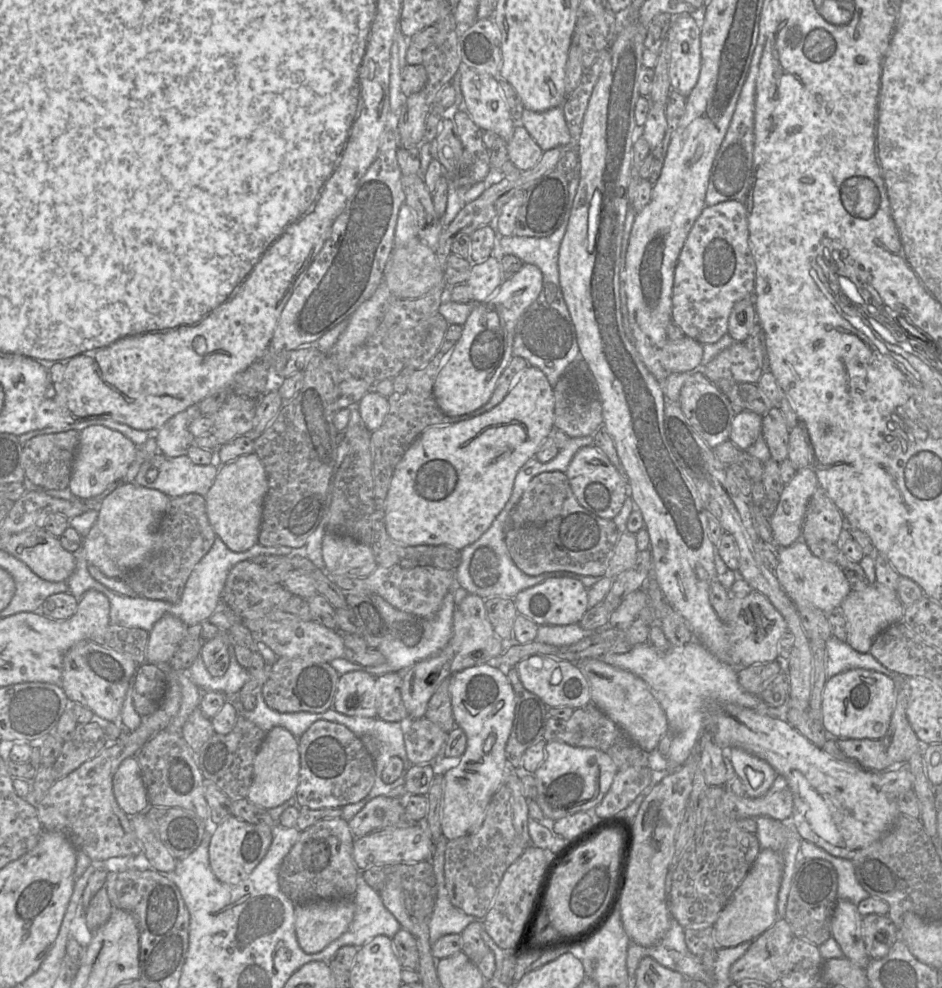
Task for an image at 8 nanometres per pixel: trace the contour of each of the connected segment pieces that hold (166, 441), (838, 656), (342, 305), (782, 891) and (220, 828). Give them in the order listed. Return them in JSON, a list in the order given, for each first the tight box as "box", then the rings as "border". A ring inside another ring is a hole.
[{"box":[153,405,202,458],"border":[[[192,405],[171,417],[161,428],[153,433],[158,451],[167,458],[174,458],[187,454],[191,446],[192,437],[189,424],[202,416],[197,405]]]},{"box":[825,636,902,685],"border":[[[834,636],[826,641],[825,670],[827,679],[841,672],[858,668],[882,673],[893,679],[898,685],[902,683],[902,675],[887,669],[869,652],[860,653]]]},{"box":[270,125,405,358],"border":[[[394,125],[382,134],[376,157],[349,199],[343,212],[334,221],[331,232],[313,261],[306,268],[291,297],[281,312],[270,341],[275,358],[287,351],[315,344],[326,332],[348,319],[376,291],[384,278],[384,269],[394,249],[394,234],[398,213],[405,204],[403,174],[397,160],[399,138]]]},{"box":[754,817,801,919],"border":[[[769,817],[754,818],[757,824],[756,837],[761,849],[772,849],[784,859],[784,869],[777,899],[777,918],[785,919],[786,904],[795,873],[797,854],[801,841],[798,833],[787,822]]]},{"box":[209,816,273,885],"border":[[[228,816],[215,827],[209,844],[209,863],[215,877],[222,883],[236,885],[246,879],[265,856],[273,838],[273,830]]]}]

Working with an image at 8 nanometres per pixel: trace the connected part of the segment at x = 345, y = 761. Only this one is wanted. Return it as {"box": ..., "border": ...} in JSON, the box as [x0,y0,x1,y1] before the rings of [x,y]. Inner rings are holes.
{"box":[295,720,375,810],"border":[[[318,720],[299,738],[298,750],[300,755],[300,771],[295,798],[301,807],[307,807],[312,810],[342,808],[361,801],[371,791],[375,780],[373,758],[360,738],[346,726],[326,720]]]}

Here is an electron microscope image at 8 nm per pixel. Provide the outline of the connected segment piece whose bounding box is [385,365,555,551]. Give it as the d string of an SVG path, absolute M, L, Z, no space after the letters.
M529 365L515 380L505 398L479 416L453 424L428 427L397 464L385 501L389 536L406 547L446 545L461 551L478 540L508 502L519 469L539 449L554 428L555 397L546 375Z

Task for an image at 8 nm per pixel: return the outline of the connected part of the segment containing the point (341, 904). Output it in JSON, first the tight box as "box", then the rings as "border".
{"box":[295,899,355,954],"border":[[[353,899],[315,900],[297,904],[295,933],[307,954],[322,951],[349,928],[355,913]]]}

